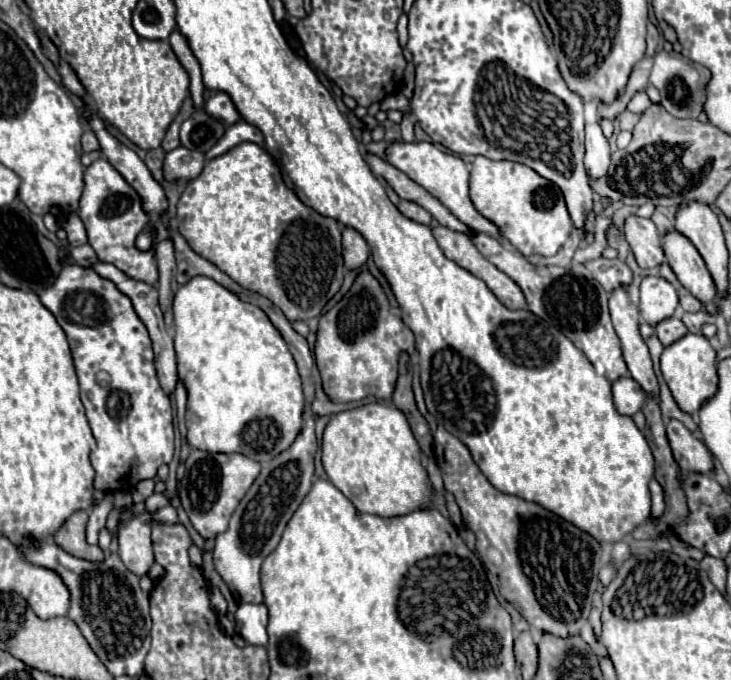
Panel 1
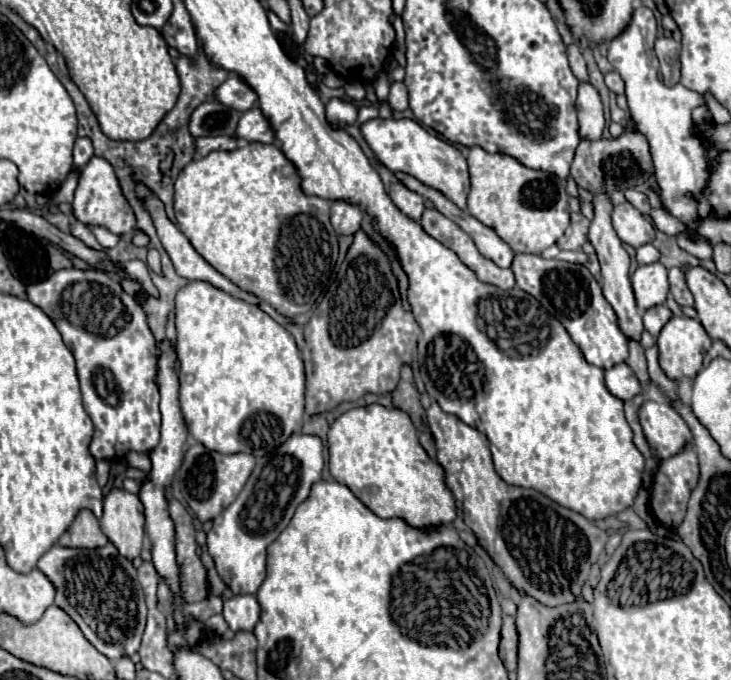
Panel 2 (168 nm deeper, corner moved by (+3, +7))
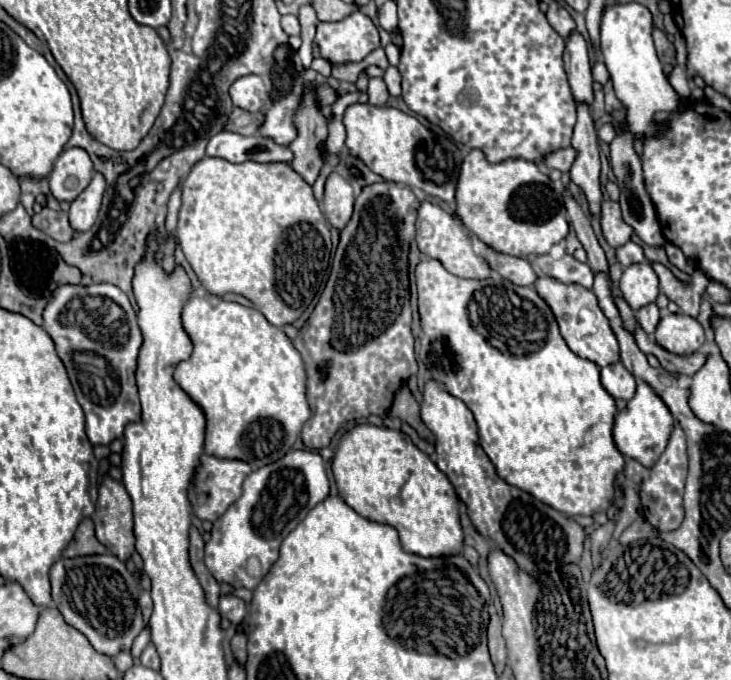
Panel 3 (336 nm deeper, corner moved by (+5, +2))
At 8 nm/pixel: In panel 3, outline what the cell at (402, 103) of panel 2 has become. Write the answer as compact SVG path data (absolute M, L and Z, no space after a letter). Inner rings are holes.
M390 66L390 68L386 70L386 74L384 74L384 82L386 82L386 88L388 88L390 96L396 96L396 98L402 96L402 88L400 88L400 72L398 72L398 68Z

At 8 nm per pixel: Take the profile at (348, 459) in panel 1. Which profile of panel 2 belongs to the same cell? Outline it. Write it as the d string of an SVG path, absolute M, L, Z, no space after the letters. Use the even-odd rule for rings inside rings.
M378 403L368 407L356 407L340 415L328 431L328 469L332 477L346 485L374 515L382 519L398 517L406 521L414 529L432 531L434 527L448 525L456 519L456 503L454 495L446 485L446 473L438 461L430 459L428 453L422 449L416 429L400 409L386 409Z

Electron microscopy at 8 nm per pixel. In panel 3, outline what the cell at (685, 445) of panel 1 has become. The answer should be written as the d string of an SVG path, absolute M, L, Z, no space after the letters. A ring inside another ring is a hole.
M640 382L638 390L636 390L636 396L616 416L614 442L624 456L630 456L630 458L638 460L642 466L652 466L660 458L660 454L664 452L664 448L668 444L668 438L674 430L674 424L676 422L674 422L674 418L668 410L668 406L658 398L658 394L648 384Z

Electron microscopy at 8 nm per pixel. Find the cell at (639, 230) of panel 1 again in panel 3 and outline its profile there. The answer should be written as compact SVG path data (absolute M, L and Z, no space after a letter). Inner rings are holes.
M604 200L602 202L602 214L600 214L600 224L602 224L602 234L606 236L610 246L624 246L626 242L630 242L634 230L632 226L628 226L622 218L620 206L612 200Z

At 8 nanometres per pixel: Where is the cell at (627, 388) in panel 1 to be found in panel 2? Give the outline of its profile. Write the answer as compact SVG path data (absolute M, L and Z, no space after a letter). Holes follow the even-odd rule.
M618 363L618 365L610 367L610 369L606 369L604 379L606 379L608 391L612 395L616 395L618 399L622 399L622 401L632 399L642 389L640 381L634 377L634 371L626 363Z

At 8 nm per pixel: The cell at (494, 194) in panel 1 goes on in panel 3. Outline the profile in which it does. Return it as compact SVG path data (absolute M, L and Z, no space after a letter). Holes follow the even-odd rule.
M472 150L464 158L456 188L456 206L456 214L468 232L476 234L484 244L518 258L546 254L570 230L566 226L564 194L550 176L528 160L490 164L482 150Z

